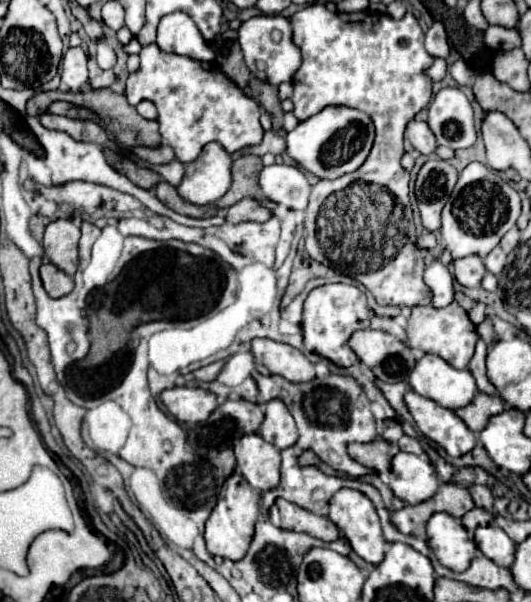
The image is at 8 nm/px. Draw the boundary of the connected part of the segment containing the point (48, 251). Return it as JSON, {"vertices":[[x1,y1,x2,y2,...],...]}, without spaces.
{"vertices":[[54,220,46,226,44,254,68,276,74,276,78,266,78,240,80,228,72,220]]}

